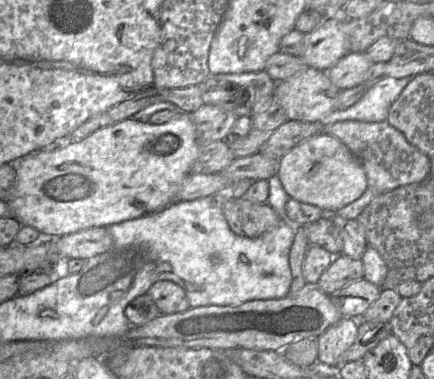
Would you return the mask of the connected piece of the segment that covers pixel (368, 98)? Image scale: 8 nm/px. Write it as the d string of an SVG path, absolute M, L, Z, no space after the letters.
M413 77L386 78L374 84L352 106L345 110L334 110L329 125L345 120L363 122L381 122L387 120L391 105Z

